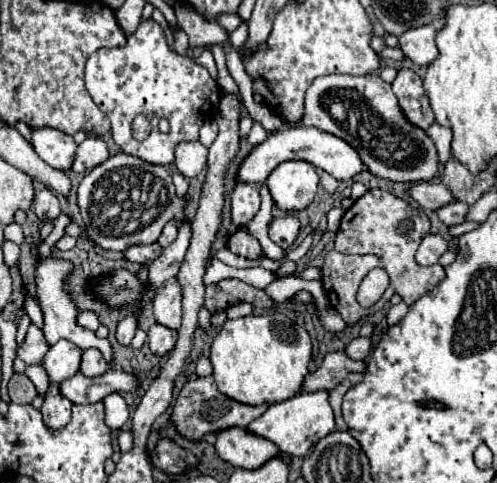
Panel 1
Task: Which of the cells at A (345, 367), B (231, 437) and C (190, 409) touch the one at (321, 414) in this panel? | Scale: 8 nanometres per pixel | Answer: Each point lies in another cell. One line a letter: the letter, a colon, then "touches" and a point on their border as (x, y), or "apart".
A: touches (314, 391)
B: touches (266, 439)
C: touches (257, 417)

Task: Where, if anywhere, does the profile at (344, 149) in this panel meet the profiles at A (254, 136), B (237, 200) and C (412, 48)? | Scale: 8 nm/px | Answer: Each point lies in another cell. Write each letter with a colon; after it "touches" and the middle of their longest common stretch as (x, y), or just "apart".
A: touches (262, 141)
B: touches (248, 183)
C: apart

